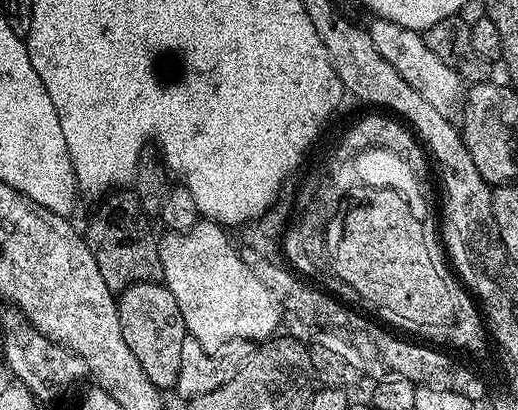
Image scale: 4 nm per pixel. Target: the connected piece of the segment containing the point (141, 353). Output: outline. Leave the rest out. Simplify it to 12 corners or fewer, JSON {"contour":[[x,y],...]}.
{"contour":[[164,283],[120,291],[119,328],[151,384],[174,389],[188,333]]}

